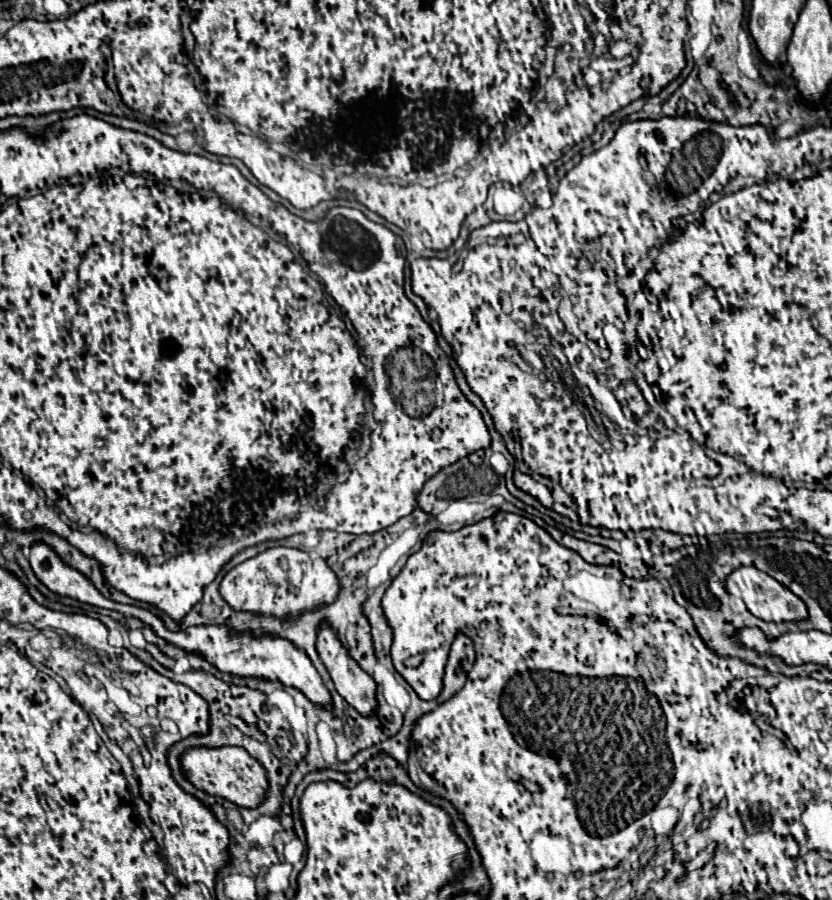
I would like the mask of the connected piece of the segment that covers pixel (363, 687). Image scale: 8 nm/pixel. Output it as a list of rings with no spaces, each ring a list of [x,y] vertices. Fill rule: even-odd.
[[[326,622],[320,624],[316,646],[338,694],[362,716],[372,716],[378,706],[374,678],[348,656],[346,648],[336,638],[336,632]]]

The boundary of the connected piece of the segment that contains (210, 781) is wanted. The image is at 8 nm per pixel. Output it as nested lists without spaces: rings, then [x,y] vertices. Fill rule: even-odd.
[[[224,746],[222,750],[192,748],[182,756],[182,768],[196,788],[212,796],[226,798],[240,808],[256,808],[264,800],[264,794],[268,790],[266,770],[244,748],[238,746]]]

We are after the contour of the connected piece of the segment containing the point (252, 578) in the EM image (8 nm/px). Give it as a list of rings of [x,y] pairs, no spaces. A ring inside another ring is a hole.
[[[270,548],[234,570],[230,570],[222,584],[220,594],[226,604],[236,612],[252,612],[260,616],[298,618],[304,612],[328,606],[336,600],[340,582],[324,560],[310,560],[306,552],[296,548]]]

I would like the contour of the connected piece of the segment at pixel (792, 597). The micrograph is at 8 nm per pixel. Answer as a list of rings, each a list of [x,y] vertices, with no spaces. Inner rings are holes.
[[[742,566],[733,571],[726,579],[726,588],[728,588],[728,592],[732,596],[740,596],[742,594],[742,600],[744,600],[746,608],[756,618],[770,620],[770,622],[800,622],[800,620],[808,620],[806,604],[794,592],[790,592],[786,586],[782,586],[772,576],[768,576],[766,572],[760,572],[754,566]],[[752,572],[754,572],[754,576],[752,576]]]

